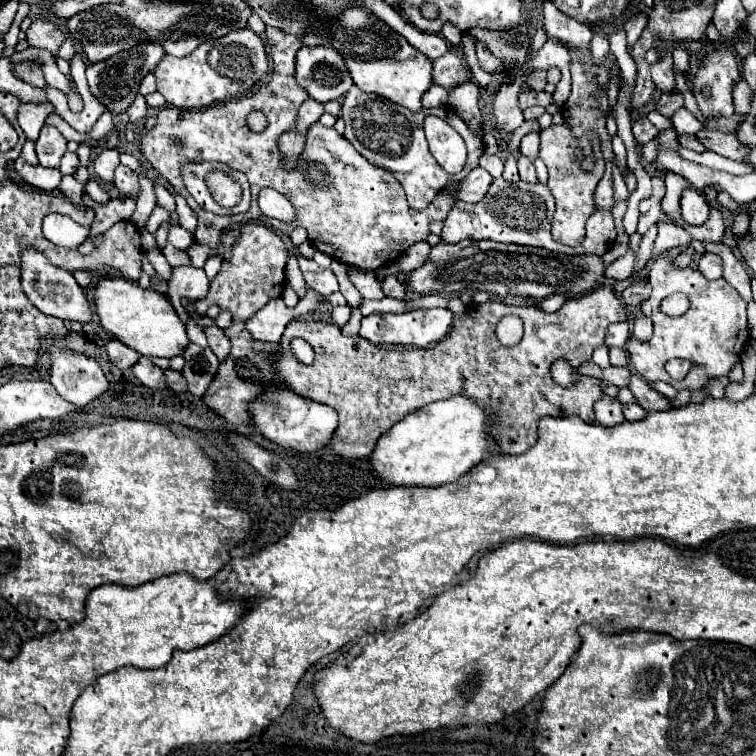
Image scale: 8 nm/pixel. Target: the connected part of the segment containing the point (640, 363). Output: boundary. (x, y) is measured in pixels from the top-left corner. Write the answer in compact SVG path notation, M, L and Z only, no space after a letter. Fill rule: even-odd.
M674 251L662 253L648 273L650 285L652 285L652 321L654 321L654 335L648 343L640 343L636 339L630 339L626 345L626 351L630 355L630 361L634 369L648 379L654 381L666 381L672 387L682 389L700 389L708 379L728 375L734 365L740 363L740 353L744 351L748 343L748 323L746 323L746 301L740 297L740 293L728 285L726 279L708 281L700 271L692 267L678 267ZM672 293L684 293L690 299L690 309L680 317L664 315L660 309L660 303L664 297ZM672 357L688 359L692 361L692 367L688 375L682 381L674 381L666 371L664 363Z

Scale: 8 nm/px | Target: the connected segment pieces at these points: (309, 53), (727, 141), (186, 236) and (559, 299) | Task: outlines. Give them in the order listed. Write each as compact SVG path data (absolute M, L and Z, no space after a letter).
M302 47L296 53L296 81L320 103L342 99L354 85L344 57L332 47Z
M702 129L696 133L696 137L704 143L706 149L722 155L722 157L728 157L728 159L734 159L734 135L724 135L724 133L718 133L718 131L710 131L710 129Z
M174 225L174 227L170 229L168 243L172 243L172 245L174 245L174 247L178 247L178 249L188 249L188 247L194 243L194 239L192 239L192 235L190 235L184 227Z
M554 295L554 297L548 297L548 299L544 299L542 303L540 303L540 309L542 311L546 311L546 313L554 313L562 303L566 301L566 297L564 295Z

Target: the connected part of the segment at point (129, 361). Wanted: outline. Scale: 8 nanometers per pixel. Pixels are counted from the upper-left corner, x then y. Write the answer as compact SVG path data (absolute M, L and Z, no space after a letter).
M110 339L108 343L106 343L106 351L108 351L108 359L116 365L116 367L120 367L120 369L128 369L128 367L132 367L138 359L140 359L140 355L134 351L134 349L130 349L130 347L126 347L122 341L118 341L118 339Z

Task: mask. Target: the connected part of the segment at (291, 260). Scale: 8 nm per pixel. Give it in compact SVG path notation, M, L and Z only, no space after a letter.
M294 253L288 255L286 277L288 277L288 285L298 293L298 297L304 297L304 293L306 293L306 281L304 281L300 269L298 269L298 261L296 261L296 255Z

